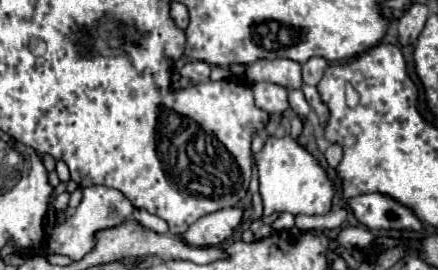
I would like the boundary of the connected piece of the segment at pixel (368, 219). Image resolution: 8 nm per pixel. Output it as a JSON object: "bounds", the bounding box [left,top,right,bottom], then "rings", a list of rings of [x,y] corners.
{"bounds":[347,194,421,230],"rings":[[[363,194],[347,200],[347,208],[355,218],[369,230],[391,230],[391,228],[421,228],[419,218],[413,210],[395,202],[383,194]]]}

